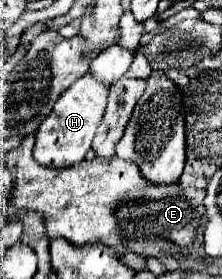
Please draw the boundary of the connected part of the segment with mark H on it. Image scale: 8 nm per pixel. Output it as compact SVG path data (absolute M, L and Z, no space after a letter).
M86 73L78 81L74 81L66 91L60 93L52 113L40 123L36 133L36 145L34 145L34 159L42 167L50 169L66 169L72 165L78 165L84 161L84 155L88 153L96 127L100 125L106 109L110 85L104 81L98 81L92 77L92 73Z

